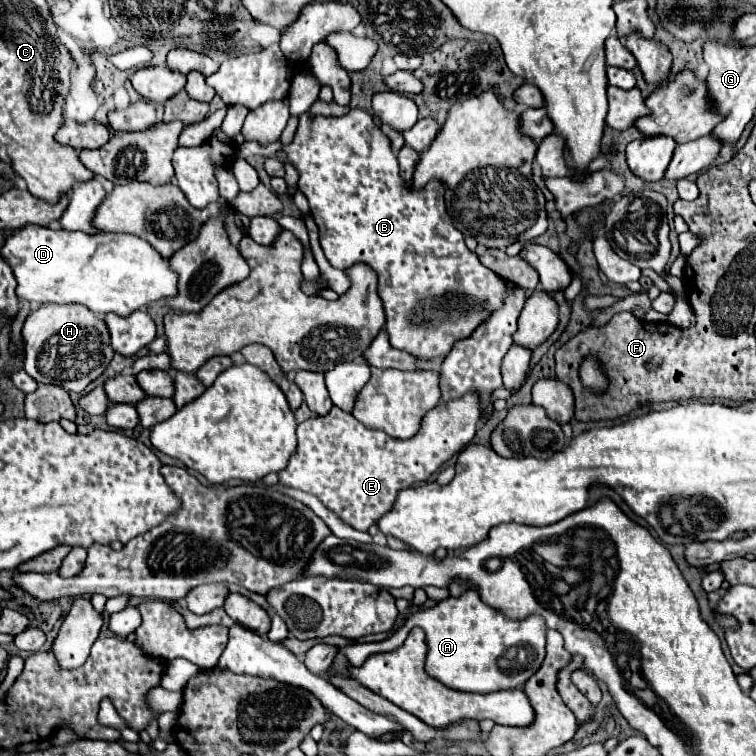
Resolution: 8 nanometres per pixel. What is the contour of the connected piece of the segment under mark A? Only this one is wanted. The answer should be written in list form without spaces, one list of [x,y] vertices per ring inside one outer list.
[[[467,590],[459,598],[445,598],[431,608],[415,612],[402,628],[390,638],[373,643],[354,644],[339,648],[352,666],[361,666],[373,653],[398,648],[398,639],[407,637],[411,628],[419,626],[425,632],[425,670],[431,678],[439,680],[447,688],[459,692],[489,694],[499,690],[521,688],[531,678],[545,658],[545,620],[541,616],[529,616],[525,620],[505,620],[499,612],[489,608],[479,592]]]

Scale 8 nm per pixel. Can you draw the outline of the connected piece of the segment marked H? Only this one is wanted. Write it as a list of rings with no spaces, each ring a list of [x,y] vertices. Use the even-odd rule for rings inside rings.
[[[45,304],[31,310],[23,324],[23,338],[25,372],[39,384],[57,384],[67,388],[67,392],[83,392],[89,382],[103,374],[113,358],[109,332],[105,332],[101,316],[79,304]]]

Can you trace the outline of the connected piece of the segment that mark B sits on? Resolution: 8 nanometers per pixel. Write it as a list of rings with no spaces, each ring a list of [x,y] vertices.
[[[353,108],[349,114],[345,116],[331,116],[331,118],[325,118],[325,116],[315,116],[311,118],[309,114],[303,114],[301,120],[299,120],[299,126],[297,126],[297,132],[295,132],[295,138],[293,142],[287,146],[287,160],[291,164],[297,166],[299,170],[299,190],[307,196],[309,200],[309,208],[315,216],[315,222],[319,226],[319,240],[321,240],[321,248],[327,256],[327,260],[331,262],[331,266],[339,268],[339,270],[345,270],[357,262],[365,262],[369,266],[373,266],[373,270],[379,274],[379,296],[383,300],[383,308],[385,308],[385,328],[387,328],[387,334],[389,334],[389,342],[393,348],[397,350],[405,350],[409,352],[411,356],[415,356],[417,360],[431,360],[431,358],[437,358],[437,356],[445,356],[453,344],[457,340],[465,340],[469,338],[479,324],[483,324],[493,312],[497,312],[503,304],[505,304],[505,296],[509,296],[509,284],[505,278],[497,276],[493,270],[485,268],[477,254],[473,254],[465,242],[463,242],[463,234],[457,232],[449,220],[449,214],[445,212],[445,202],[443,202],[443,192],[445,192],[445,186],[439,182],[439,180],[431,180],[425,184],[425,188],[421,190],[411,190],[405,186],[405,182],[401,180],[399,176],[399,164],[397,164],[397,156],[391,152],[391,144],[387,140],[387,136],[383,136],[383,132],[379,130],[379,126],[373,122],[373,116],[369,116],[365,110],[359,110],[359,108]]]

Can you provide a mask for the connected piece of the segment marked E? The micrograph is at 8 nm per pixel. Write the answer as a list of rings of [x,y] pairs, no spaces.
[[[463,396],[461,400],[453,400],[449,408],[435,406],[423,416],[419,432],[415,436],[407,440],[397,440],[385,436],[385,432],[373,432],[365,428],[349,412],[341,410],[339,406],[333,406],[329,414],[307,418],[297,426],[299,444],[287,468],[279,472],[279,484],[317,496],[323,502],[323,506],[337,514],[345,524],[349,524],[355,530],[367,532],[369,526],[377,520],[377,516],[383,516],[393,506],[393,500],[401,488],[409,488],[413,484],[429,480],[431,474],[439,472],[461,448],[465,448],[477,432],[477,422],[477,400],[473,400],[473,396]]]

